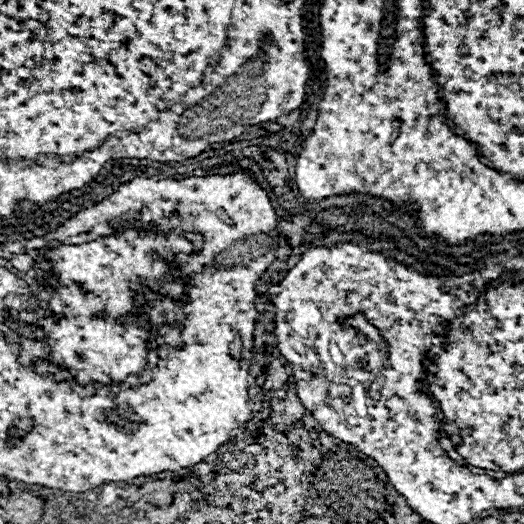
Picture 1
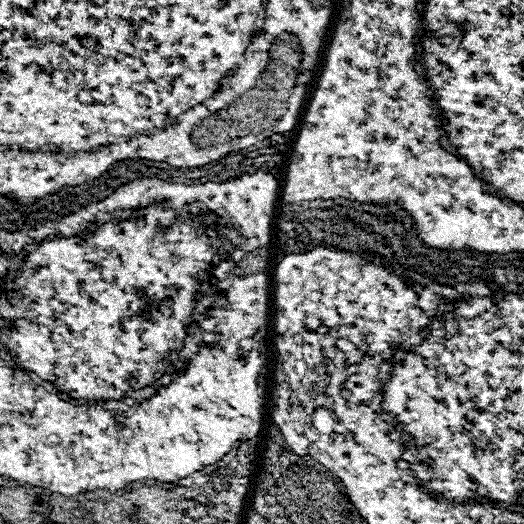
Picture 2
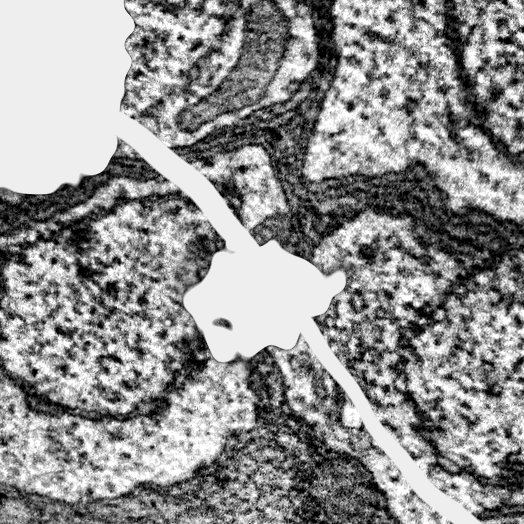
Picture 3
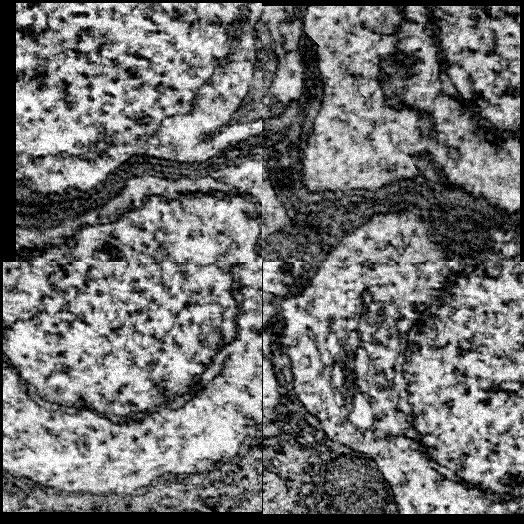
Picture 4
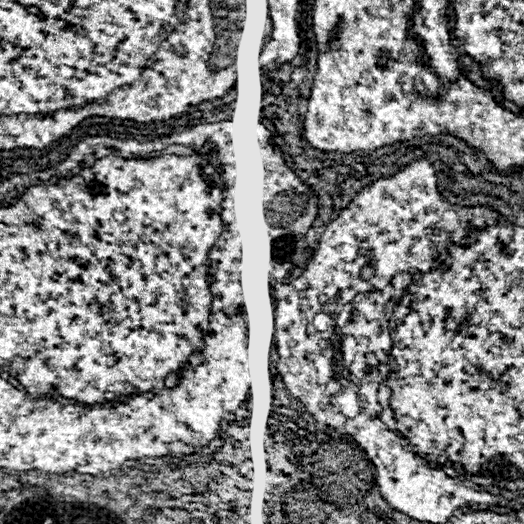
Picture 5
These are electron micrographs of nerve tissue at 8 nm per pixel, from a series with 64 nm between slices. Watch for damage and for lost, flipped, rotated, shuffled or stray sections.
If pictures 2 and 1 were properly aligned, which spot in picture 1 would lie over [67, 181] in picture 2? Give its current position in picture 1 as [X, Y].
[59, 182]

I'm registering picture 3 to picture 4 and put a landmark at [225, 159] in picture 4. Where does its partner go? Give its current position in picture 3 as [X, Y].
[210, 139]

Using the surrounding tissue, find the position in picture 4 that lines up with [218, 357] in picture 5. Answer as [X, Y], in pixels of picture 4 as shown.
[247, 375]

